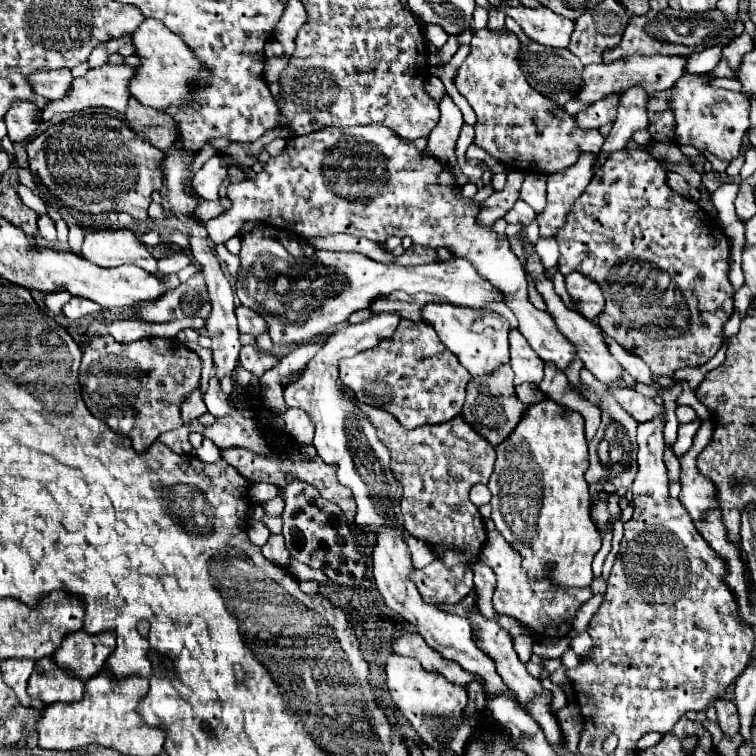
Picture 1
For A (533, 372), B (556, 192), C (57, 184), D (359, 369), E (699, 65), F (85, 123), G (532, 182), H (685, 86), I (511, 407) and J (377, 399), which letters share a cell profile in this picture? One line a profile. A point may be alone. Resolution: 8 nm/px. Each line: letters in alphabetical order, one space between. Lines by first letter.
A
B
C F
D J
E
G
H
I

